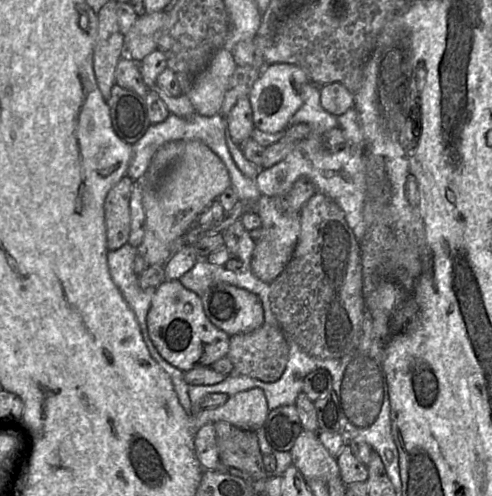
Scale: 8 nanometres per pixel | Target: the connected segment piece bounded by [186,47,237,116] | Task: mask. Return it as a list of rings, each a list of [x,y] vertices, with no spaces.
[[[230,49],[217,50],[209,64],[193,80],[189,92],[196,113],[213,116],[220,113],[229,80],[237,65]]]

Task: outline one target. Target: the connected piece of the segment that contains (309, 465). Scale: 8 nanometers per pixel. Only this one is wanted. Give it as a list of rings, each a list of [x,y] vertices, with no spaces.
[[[302,430],[290,450],[292,462],[306,480],[322,479],[340,476],[337,460],[324,447],[319,434]]]

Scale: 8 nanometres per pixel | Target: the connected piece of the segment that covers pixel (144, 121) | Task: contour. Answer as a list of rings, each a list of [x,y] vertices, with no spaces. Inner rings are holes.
[[[115,83],[108,105],[113,128],[121,139],[133,145],[145,135],[151,124],[143,96]]]

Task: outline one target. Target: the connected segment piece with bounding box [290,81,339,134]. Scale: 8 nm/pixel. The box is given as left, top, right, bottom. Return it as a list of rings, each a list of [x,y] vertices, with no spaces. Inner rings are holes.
[[[312,81],[304,87],[304,102],[291,117],[290,125],[305,123],[315,134],[323,134],[339,126],[337,116],[326,111],[321,105],[320,88]]]

